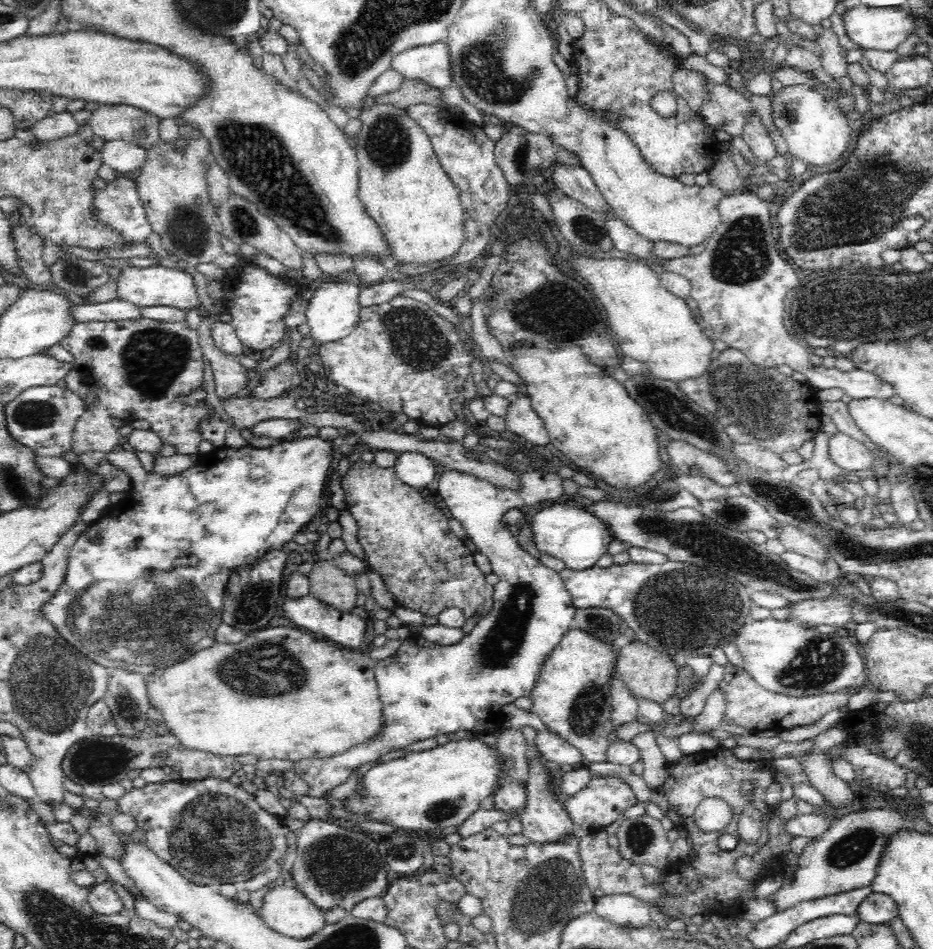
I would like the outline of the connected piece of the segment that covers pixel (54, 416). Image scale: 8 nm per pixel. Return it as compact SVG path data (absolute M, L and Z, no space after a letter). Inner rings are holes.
M58 385L31 386L18 393L18 396L3 405L3 420L6 433L18 445L25 446L36 456L61 456L64 451L70 451L70 438L76 424L76 419L85 411L80 396Z

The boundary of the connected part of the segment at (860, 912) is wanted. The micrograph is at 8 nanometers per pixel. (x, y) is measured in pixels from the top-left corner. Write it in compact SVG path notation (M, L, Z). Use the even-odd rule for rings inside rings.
M870 893L857 909L858 921L870 925L887 924L898 916L894 899L880 893Z

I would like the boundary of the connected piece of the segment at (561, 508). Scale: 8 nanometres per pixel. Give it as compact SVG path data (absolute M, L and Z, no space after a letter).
M569 502L546 504L529 522L531 540L541 554L548 554L562 560L570 570L593 568L614 536L607 524L598 517L588 504Z

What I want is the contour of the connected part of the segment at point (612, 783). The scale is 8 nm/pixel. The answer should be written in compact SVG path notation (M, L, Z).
M594 774L590 786L578 794L572 795L564 805L573 824L580 827L584 834L588 834L592 830L604 828L614 822L625 809L634 806L636 801L632 786L624 778L620 778L620 776L601 777Z

